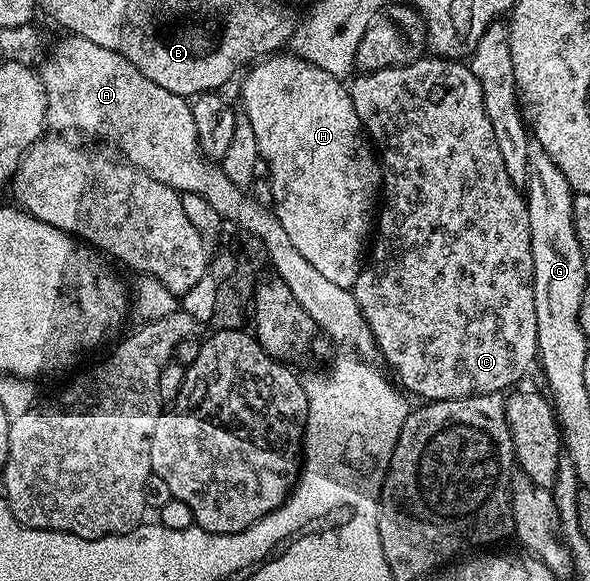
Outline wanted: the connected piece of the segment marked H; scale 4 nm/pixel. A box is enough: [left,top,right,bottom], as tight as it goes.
[241,52,383,290]

